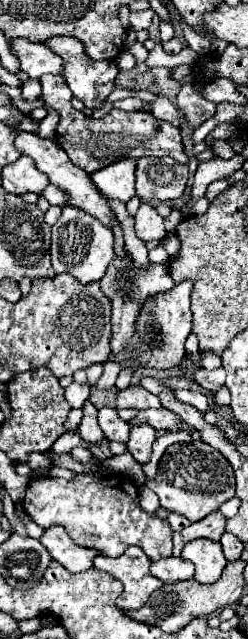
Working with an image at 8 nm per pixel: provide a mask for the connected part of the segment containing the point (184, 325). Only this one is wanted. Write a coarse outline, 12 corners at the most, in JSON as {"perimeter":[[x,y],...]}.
{"perimeter":[[191,283],[155,295],[133,359],[107,361],[99,389],[125,367],[173,369],[193,329]]}

